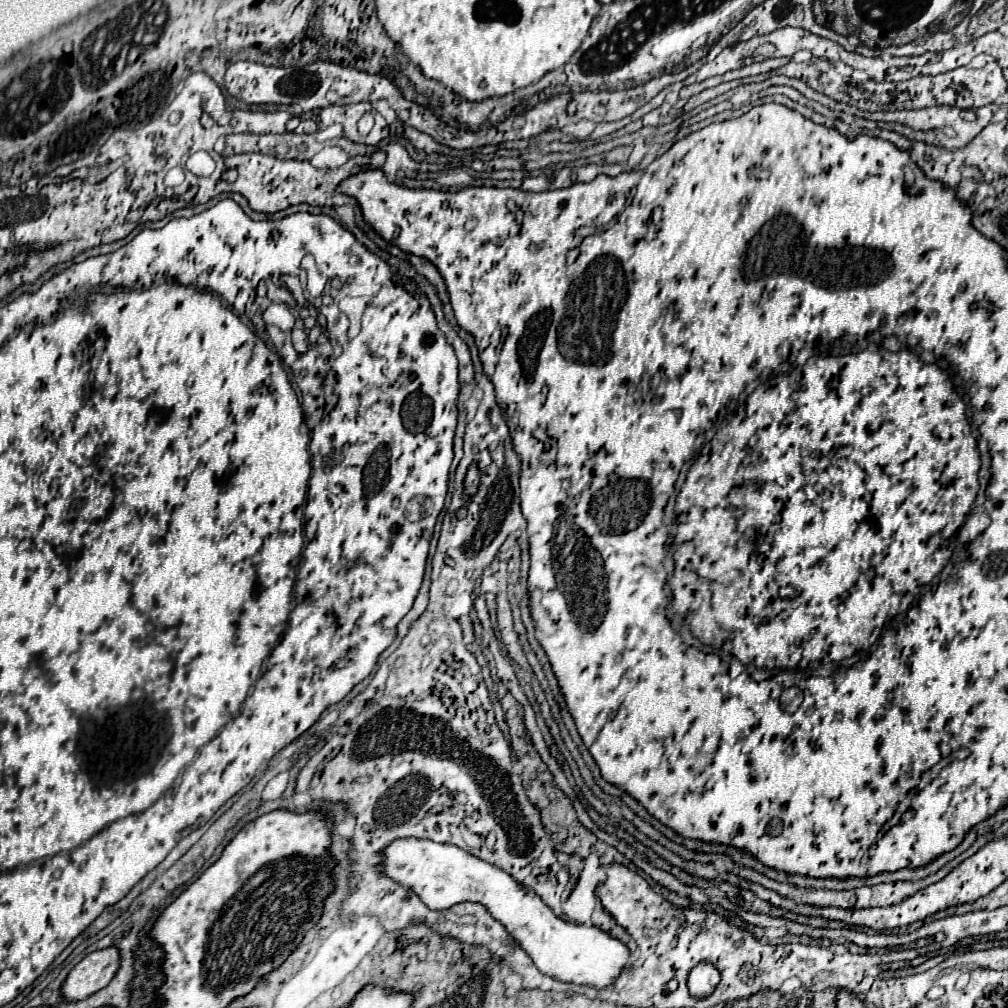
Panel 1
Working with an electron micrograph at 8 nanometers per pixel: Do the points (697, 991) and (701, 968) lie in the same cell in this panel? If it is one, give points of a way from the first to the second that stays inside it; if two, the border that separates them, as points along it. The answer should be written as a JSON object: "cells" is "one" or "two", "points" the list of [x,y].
{"cells":"one","points":[[697,980]]}

